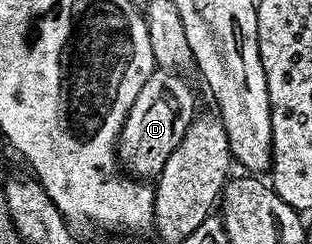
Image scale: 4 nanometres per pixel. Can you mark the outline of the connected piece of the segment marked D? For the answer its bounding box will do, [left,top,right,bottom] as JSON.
[117,69,197,181]

